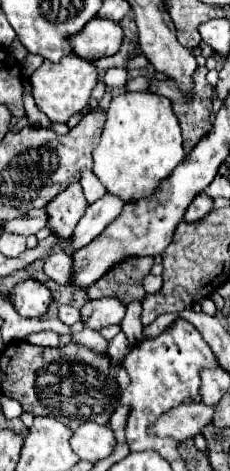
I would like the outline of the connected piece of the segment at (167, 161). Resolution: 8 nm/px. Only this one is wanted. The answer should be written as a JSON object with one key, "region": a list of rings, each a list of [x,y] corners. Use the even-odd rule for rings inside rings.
{"region":[[[121,92],[107,110],[101,142],[93,150],[93,174],[109,194],[127,204],[149,198],[185,156],[181,128],[169,100],[149,92]]]}

